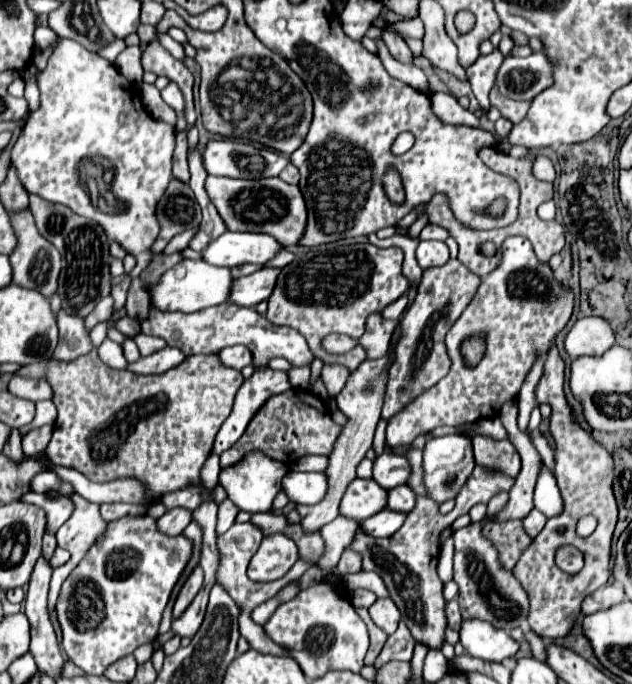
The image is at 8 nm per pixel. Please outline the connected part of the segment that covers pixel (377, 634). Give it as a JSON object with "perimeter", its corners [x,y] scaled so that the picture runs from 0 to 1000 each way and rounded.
{"perimeter":[[[563,890],[563,896],[573,902],[573,908],[576,908],[579,917],[582,917],[582,925],[585,925],[585,949],[582,949],[582,958],[579,958],[579,972],[589,972],[592,963],[598,961],[598,955],[604,952],[614,928],[604,925],[604,923],[589,911],[589,905],[585,905],[585,899],[582,899],[579,890]]]}

